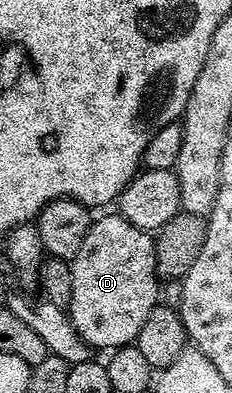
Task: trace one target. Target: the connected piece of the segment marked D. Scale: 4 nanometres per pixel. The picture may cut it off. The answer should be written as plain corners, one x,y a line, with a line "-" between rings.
113,215
102,216
99,220
97,217
91,223
88,234
84,234
84,243
81,244
80,251
76,253
76,258
70,261
72,298
68,315
72,326
76,326
76,334
80,334
80,338
84,338
84,342
94,350
113,350
133,345
145,320
160,300
160,277
156,270
154,236
147,229
138,228
132,222
128,222
125,216

